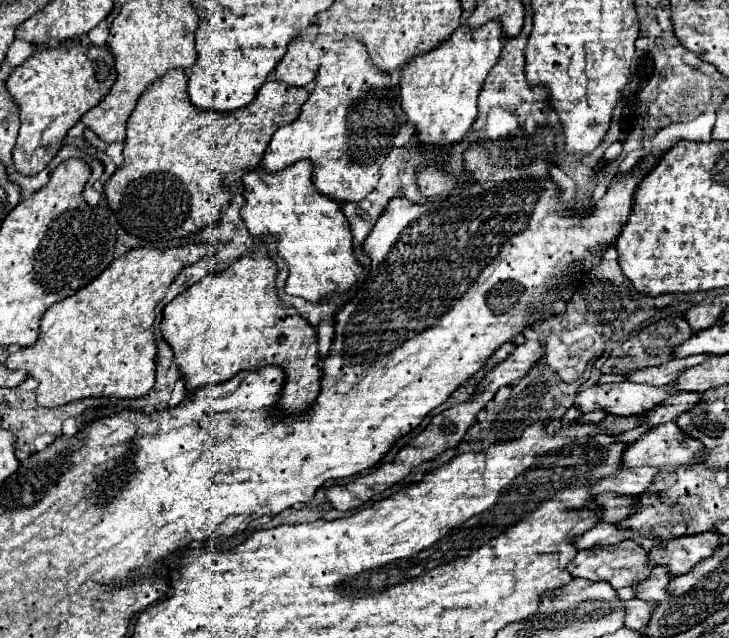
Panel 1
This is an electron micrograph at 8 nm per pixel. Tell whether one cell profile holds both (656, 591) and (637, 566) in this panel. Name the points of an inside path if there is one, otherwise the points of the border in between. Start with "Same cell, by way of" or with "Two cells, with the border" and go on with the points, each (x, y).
Two cells, with the border (634, 588), (636, 585), (638, 585), (638, 583), (641, 583), (642, 581), (648, 579), (650, 573), (652, 572), (653, 566)

